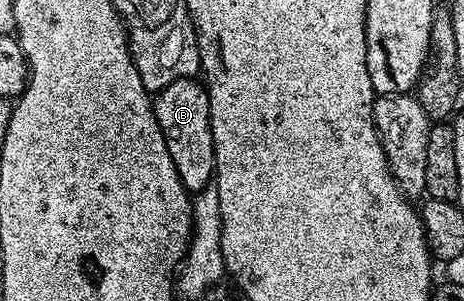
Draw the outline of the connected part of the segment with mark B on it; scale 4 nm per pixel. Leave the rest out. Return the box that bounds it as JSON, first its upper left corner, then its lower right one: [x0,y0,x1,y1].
[152,78,216,192]

